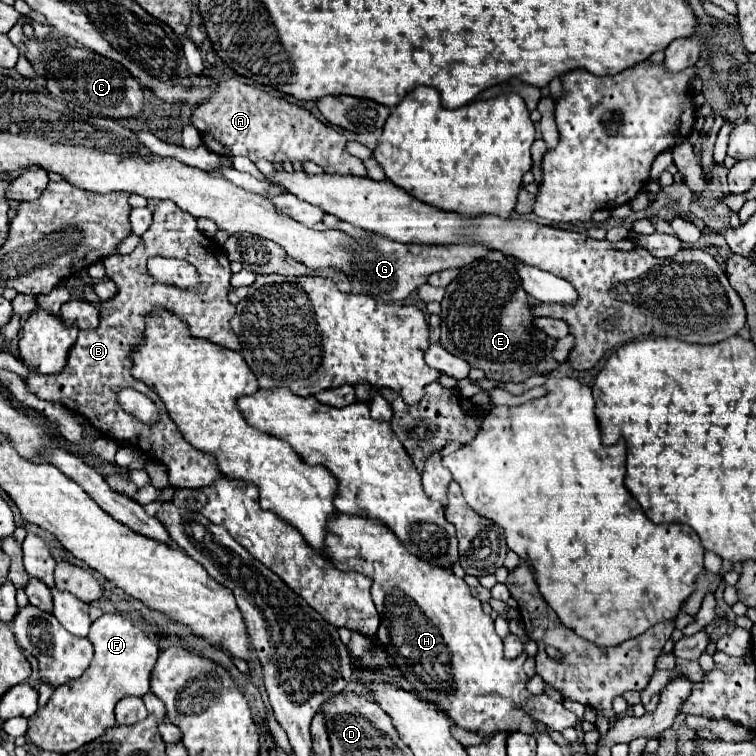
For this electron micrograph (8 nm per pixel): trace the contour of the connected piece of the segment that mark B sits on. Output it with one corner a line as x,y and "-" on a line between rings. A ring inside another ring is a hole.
149,199
147,205
153,213
151,227
143,233
143,243
135,247
129,255
109,255
103,259
103,265
107,269
107,275
111,281
117,283
119,293
105,301
101,307
101,325
97,329
85,329
79,331
77,343
69,349
67,365
63,371
53,375
41,375
33,367
29,367
29,377
25,379
27,389
45,401
55,401
71,409
73,413
85,417
91,427
95,427
101,435
113,439
115,443
125,443
129,447
139,449
145,457
155,459
167,467
169,481
173,487
207,487
215,483
223,473
219,471
215,457
205,455
205,451
199,451
191,447
177,431
177,425
169,419
169,413
163,405
163,401
157,395
157,407
163,407
161,419
157,425
147,427
141,421
129,417
123,409
117,405
117,393
123,387
133,387
141,391
143,395
153,395
153,391
137,381
131,375
133,359
131,353
135,347
145,343
145,317
155,307
165,307
173,315
177,315
181,321
189,325
189,331
193,337
207,339
211,343
217,343
227,349
239,351
239,339
229,327
229,319
235,315
235,305
227,299
231,289
231,269
229,259
219,251
217,243
213,239
207,239
197,229
197,219
193,215
187,215
183,209
175,207
169,199
-
147,257
173,257
173,259
185,259
193,263
201,275
201,291
191,293
177,287
155,283
147,275

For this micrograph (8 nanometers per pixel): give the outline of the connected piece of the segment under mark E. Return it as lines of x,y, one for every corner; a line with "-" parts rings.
489,251
483,259
463,267
447,285
441,307
441,343
465,359
471,367
483,369
487,379
521,383
533,375
547,375
559,367
553,359
555,337
535,327
529,295
513,267
515,259
499,251

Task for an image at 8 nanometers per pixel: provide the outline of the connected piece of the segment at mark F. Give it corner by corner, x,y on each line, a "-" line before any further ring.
103,613
97,621
93,621
91,631
89,631
89,641
95,643
95,657
91,665
83,671
79,679
73,679
71,683
65,683
63,687
57,687
49,703
39,709
31,719
29,719
29,737
39,749
47,751
57,751
57,753
69,753
79,749
81,745
89,743
91,739
97,739
103,735
107,727
113,727
113,709
115,703
123,695
145,695
149,691
149,675
153,671
153,665
159,655
159,647
155,641
151,641
141,629
137,629
125,615
121,613

